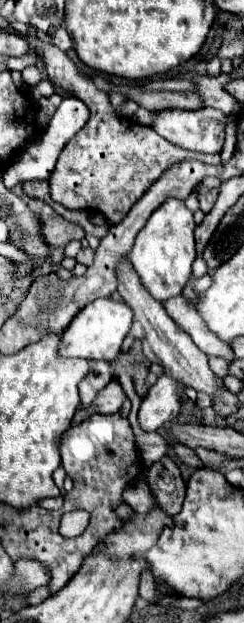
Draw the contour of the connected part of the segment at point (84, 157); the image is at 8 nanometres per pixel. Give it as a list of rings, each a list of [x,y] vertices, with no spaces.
[[[41,42],[41,46],[37,48],[37,56],[43,60],[45,64],[45,70],[47,70],[47,76],[49,80],[63,92],[67,94],[73,94],[77,96],[91,112],[87,124],[73,136],[71,142],[67,142],[67,146],[63,148],[59,160],[57,160],[57,166],[49,178],[49,186],[51,186],[51,198],[67,208],[73,208],[73,210],[91,210],[91,212],[99,212],[103,214],[111,224],[119,224],[125,214],[131,210],[131,206],[145,194],[145,190],[161,176],[163,170],[167,170],[169,166],[173,166],[175,162],[181,162],[181,160],[201,160],[205,164],[219,164],[221,162],[221,156],[219,154],[199,154],[199,152],[191,152],[191,150],[185,150],[177,144],[171,144],[169,140],[165,140],[163,136],[159,136],[153,128],[149,126],[139,126],[135,120],[133,120],[133,126],[131,122],[127,122],[125,118],[117,118],[115,116],[115,110],[113,106],[109,104],[109,96],[107,92],[101,92],[93,80],[61,50],[57,48],[55,44],[51,42]]]

